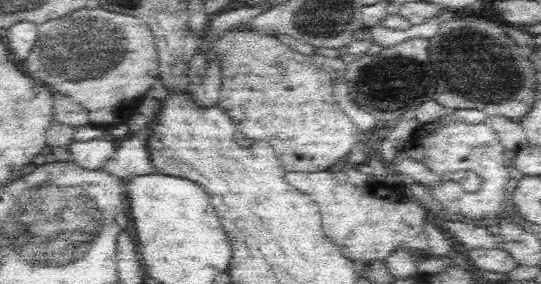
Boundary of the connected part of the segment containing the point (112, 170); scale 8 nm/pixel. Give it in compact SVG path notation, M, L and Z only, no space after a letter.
M146 124L128 140L123 141L116 150L115 156L106 163L103 170L120 178L156 172L148 150L148 138L151 136L154 126Z

